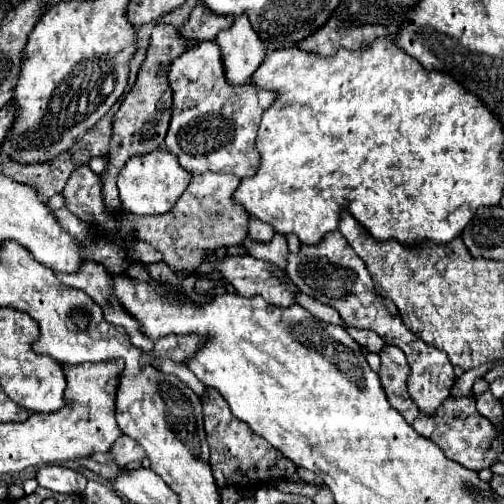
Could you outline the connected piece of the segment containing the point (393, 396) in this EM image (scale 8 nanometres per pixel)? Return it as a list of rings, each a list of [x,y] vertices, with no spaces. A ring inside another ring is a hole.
[[[385,346],[379,352],[381,356],[381,368],[379,368],[379,380],[387,394],[389,404],[403,414],[403,418],[423,436],[423,418],[426,415],[415,406],[415,402],[409,396],[407,390],[407,378],[409,378],[409,364],[405,360],[405,354],[397,346]]]

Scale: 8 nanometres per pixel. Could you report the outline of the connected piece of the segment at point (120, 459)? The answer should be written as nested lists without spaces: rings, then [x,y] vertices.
[[[119,436],[119,438],[113,442],[113,446],[109,448],[107,454],[115,460],[117,466],[125,468],[125,466],[129,466],[129,462],[141,460],[141,446],[139,446],[135,440],[127,438],[127,436]]]

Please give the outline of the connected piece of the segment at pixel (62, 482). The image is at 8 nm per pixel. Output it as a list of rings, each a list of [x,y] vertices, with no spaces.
[[[45,466],[37,472],[37,482],[43,488],[59,494],[83,494],[87,478],[65,466]]]

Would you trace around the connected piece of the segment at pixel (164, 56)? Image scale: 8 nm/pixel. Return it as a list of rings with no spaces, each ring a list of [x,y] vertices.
[[[163,22],[155,24],[153,34],[151,34],[151,42],[149,42],[149,50],[147,50],[147,58],[141,64],[137,82],[125,94],[125,100],[123,100],[119,112],[115,114],[115,122],[113,122],[109,170],[105,174],[101,174],[105,204],[111,204],[111,210],[117,210],[117,204],[119,204],[115,178],[117,178],[119,170],[125,166],[125,162],[135,154],[145,154],[145,152],[159,148],[159,144],[165,140],[169,120],[171,120],[171,106],[173,106],[173,90],[167,80],[167,70],[169,70],[169,64],[179,54],[189,50],[191,46],[195,46],[195,44],[191,44],[187,38],[183,38],[175,26],[163,24]]]

